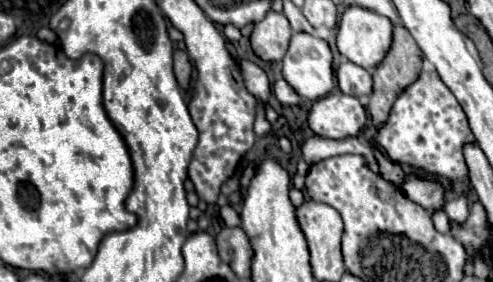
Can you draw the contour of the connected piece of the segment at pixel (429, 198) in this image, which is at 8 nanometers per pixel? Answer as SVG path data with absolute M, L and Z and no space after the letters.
M417 172L405 174L401 190L411 202L419 204L421 208L425 208L431 214L443 210L445 198L449 192L449 188L445 188L437 176L431 176L431 174L421 176Z

